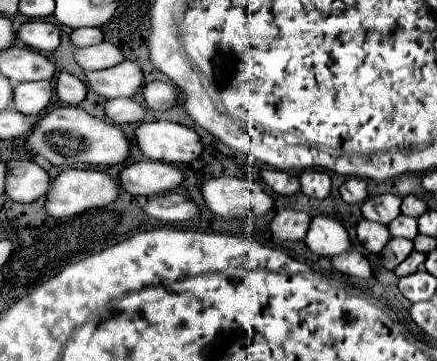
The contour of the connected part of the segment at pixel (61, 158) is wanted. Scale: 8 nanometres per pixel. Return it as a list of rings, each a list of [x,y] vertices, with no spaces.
[[[57,107],[47,113],[29,135],[27,143],[35,153],[43,155],[53,165],[119,165],[129,159],[129,139],[121,127],[89,115],[79,107]]]

